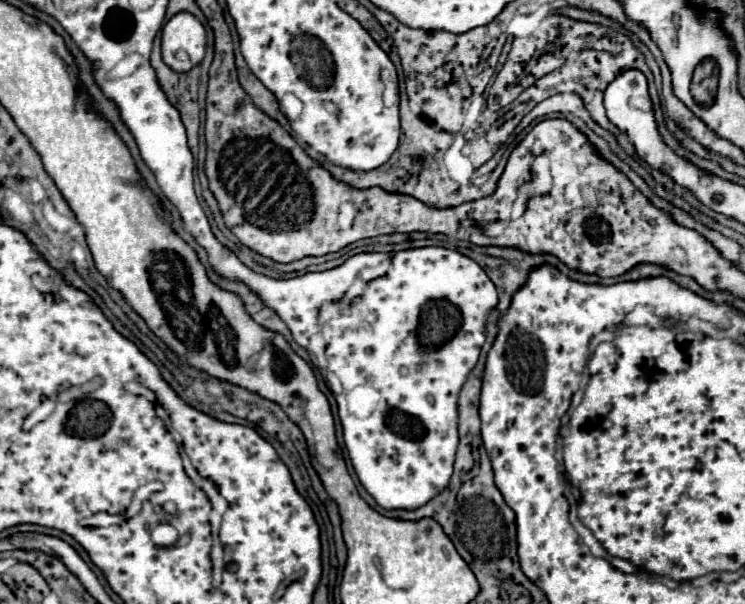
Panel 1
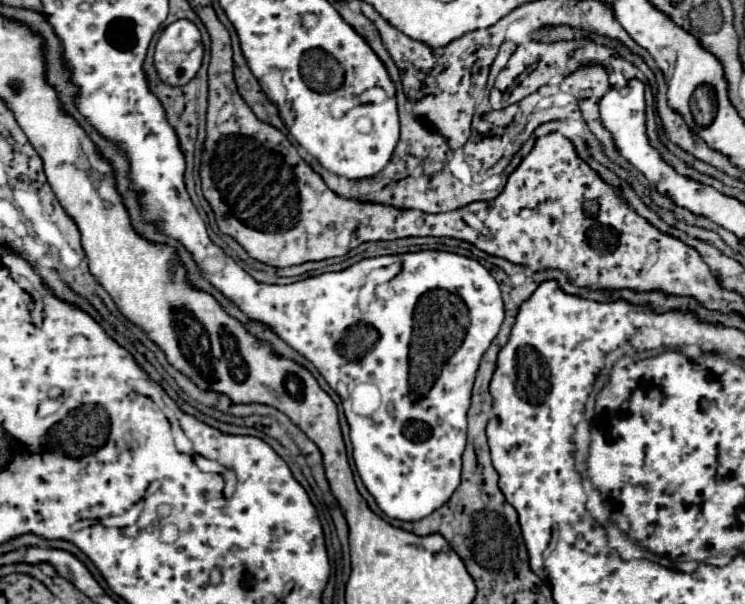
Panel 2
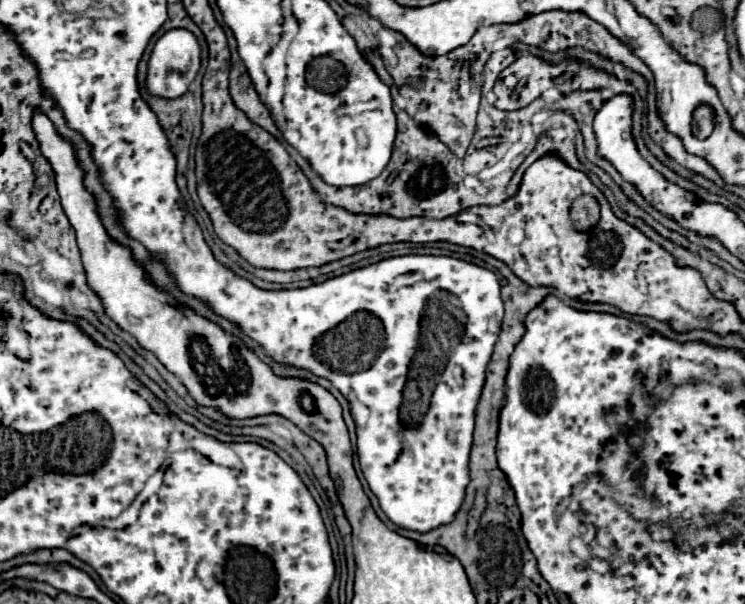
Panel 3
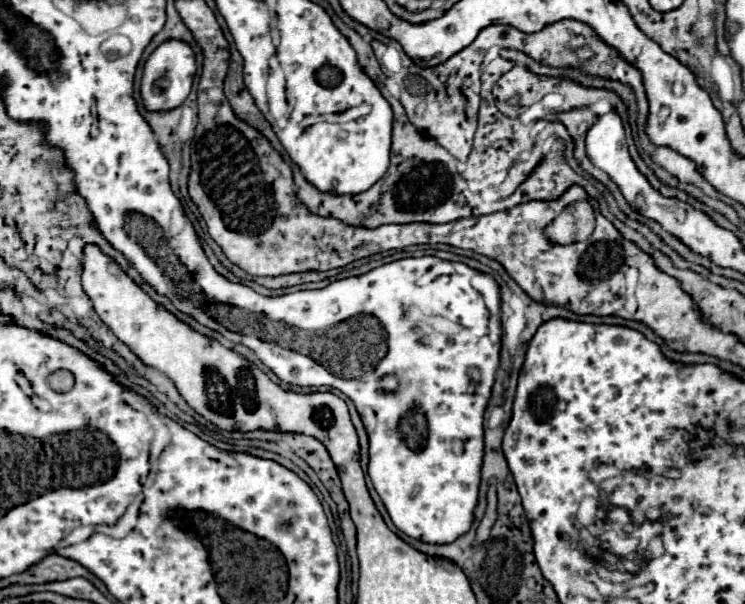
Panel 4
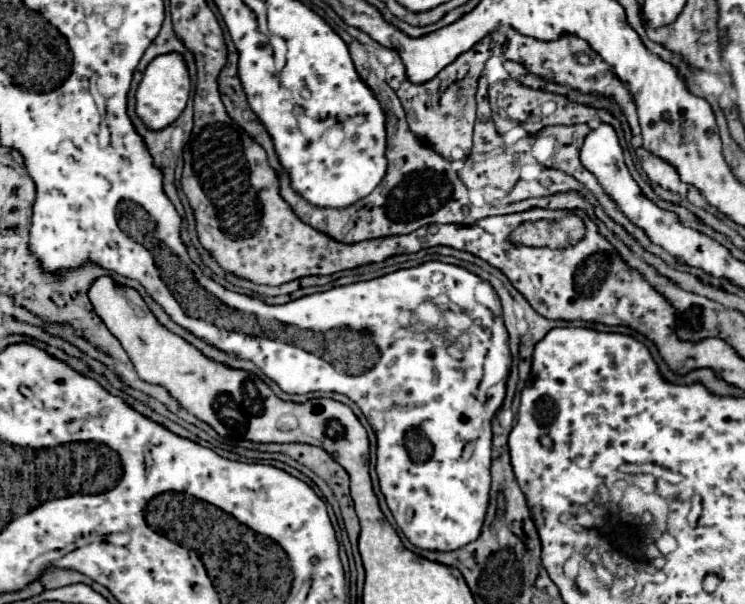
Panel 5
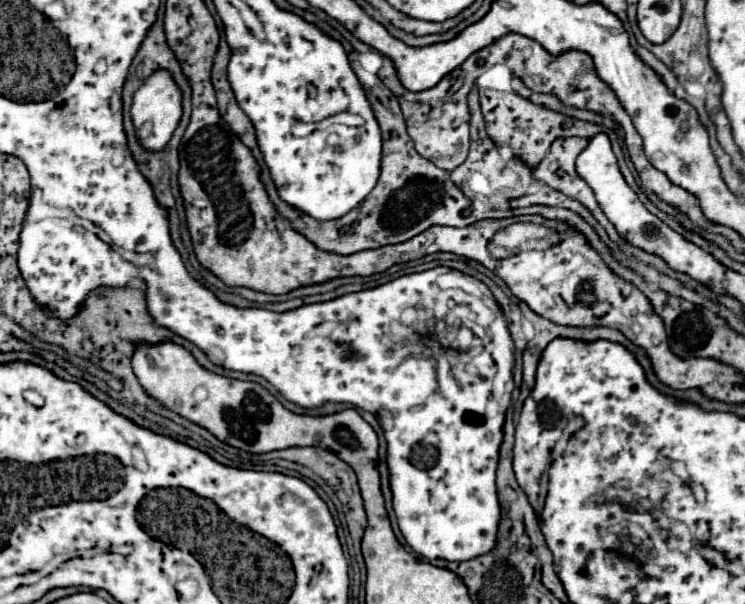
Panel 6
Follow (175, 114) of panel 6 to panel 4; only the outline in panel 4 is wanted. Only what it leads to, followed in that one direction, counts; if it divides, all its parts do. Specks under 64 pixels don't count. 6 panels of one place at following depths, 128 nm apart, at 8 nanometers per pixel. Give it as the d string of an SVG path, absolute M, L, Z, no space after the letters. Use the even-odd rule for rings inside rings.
M168 40L168 44L160 44L160 48L152 52L152 56L146 60L144 66L144 76L140 86L144 108L150 112L162 112L180 106L190 94L194 74L196 74L196 60L188 44L180 44L180 40Z

